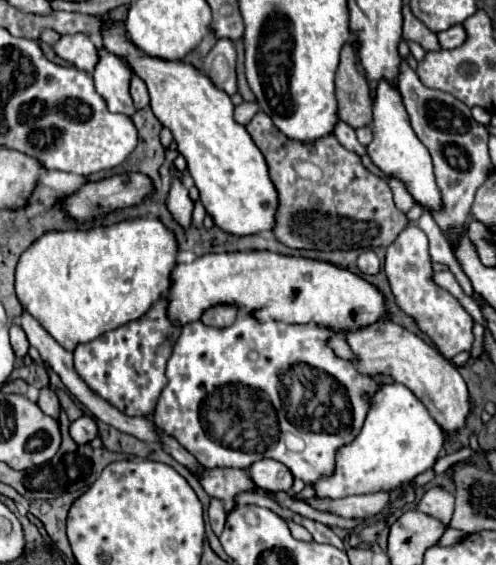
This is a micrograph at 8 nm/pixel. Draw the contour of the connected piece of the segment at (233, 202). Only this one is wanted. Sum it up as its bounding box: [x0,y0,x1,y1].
[99,16,279,236]

